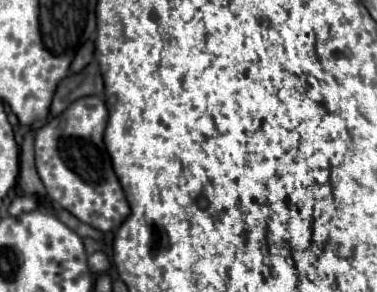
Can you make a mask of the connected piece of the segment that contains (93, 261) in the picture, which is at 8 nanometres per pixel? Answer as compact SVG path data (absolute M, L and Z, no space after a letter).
M97 251L93 255L89 255L89 269L97 275L97 273L105 273L109 271L109 259L103 251Z

